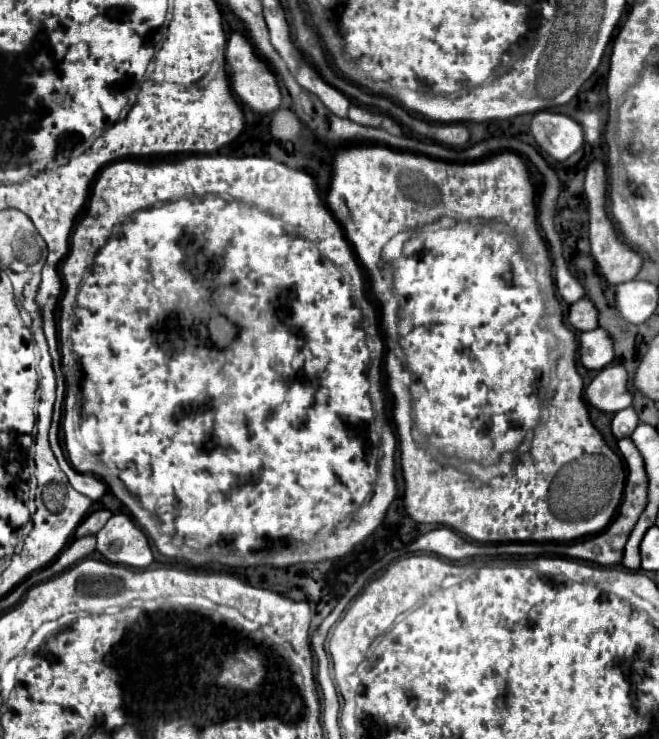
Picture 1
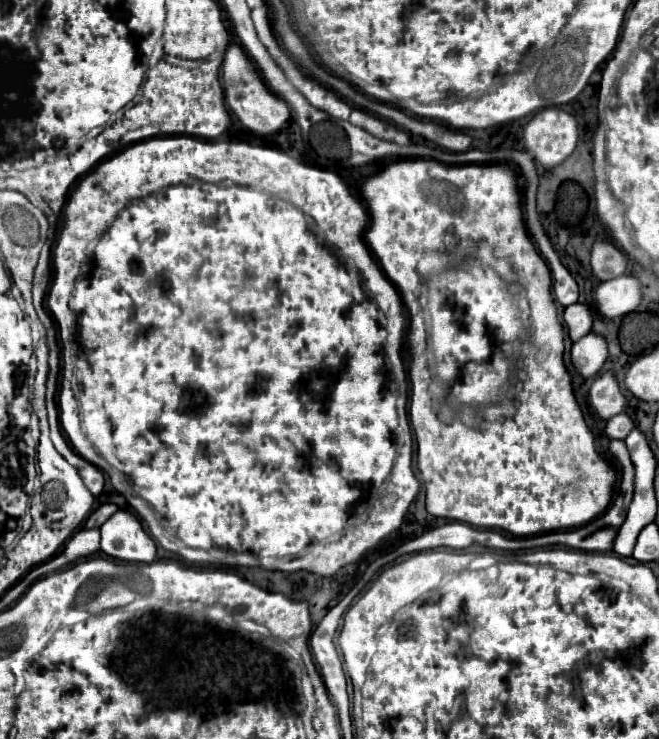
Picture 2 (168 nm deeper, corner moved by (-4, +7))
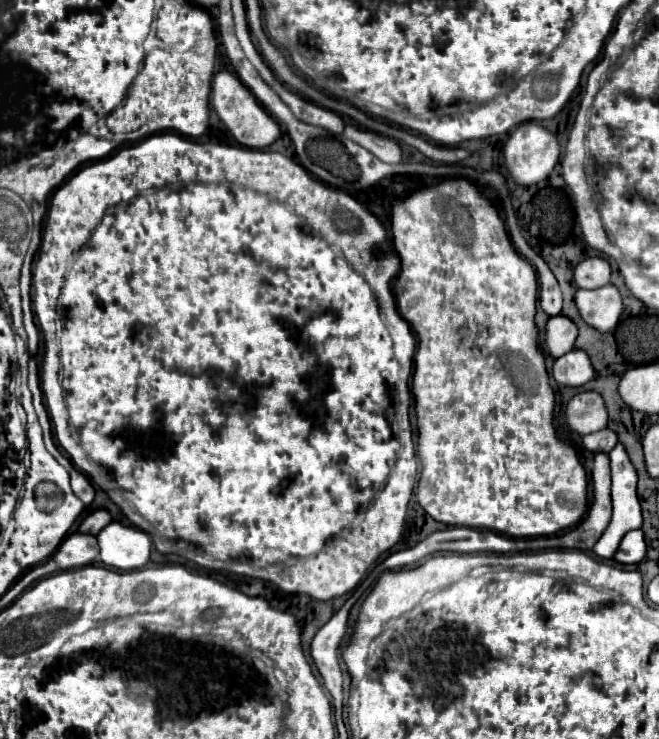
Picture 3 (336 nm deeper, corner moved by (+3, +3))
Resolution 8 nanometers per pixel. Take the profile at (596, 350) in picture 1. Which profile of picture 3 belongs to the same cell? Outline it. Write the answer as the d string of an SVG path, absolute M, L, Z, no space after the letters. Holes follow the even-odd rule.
M574 349L554 361L552 377L566 387L582 387L594 377L594 369L586 351Z

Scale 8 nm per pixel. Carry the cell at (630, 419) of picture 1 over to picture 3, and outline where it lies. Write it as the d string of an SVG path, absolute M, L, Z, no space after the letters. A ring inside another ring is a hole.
M602 429L582 437L582 447L590 453L610 453L616 443L618 443L618 437L610 429Z

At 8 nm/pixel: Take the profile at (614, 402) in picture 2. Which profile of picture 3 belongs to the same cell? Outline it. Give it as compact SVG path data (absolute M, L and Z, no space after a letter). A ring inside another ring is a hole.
M596 391L576 393L566 405L566 425L578 435L588 435L608 425L608 409Z

